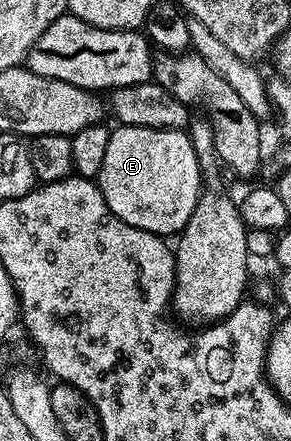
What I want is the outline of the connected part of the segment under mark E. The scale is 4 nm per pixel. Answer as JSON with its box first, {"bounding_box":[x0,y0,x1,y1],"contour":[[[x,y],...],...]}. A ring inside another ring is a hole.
{"bounding_box":[95,125,203,236],"contour":[[[118,125],[109,135],[107,152],[95,185],[116,221],[158,236],[180,235],[203,193],[201,165],[188,135],[173,130]]]}

